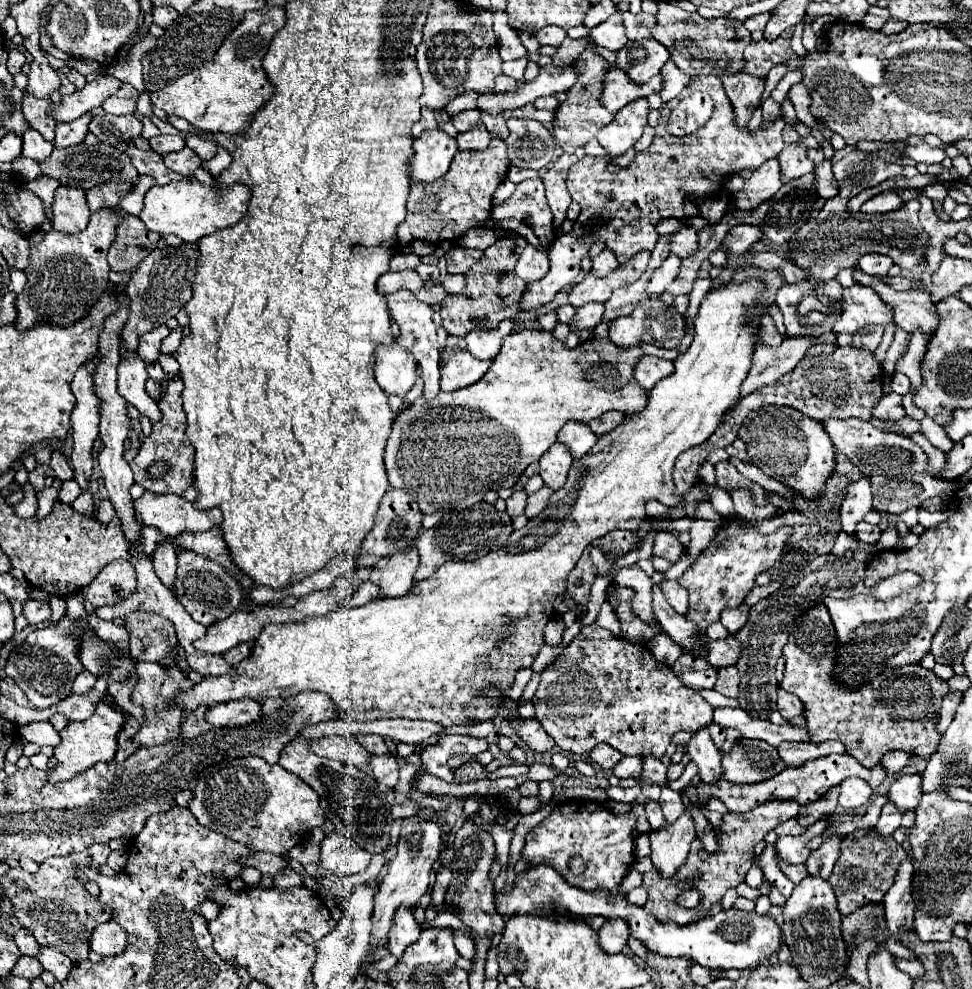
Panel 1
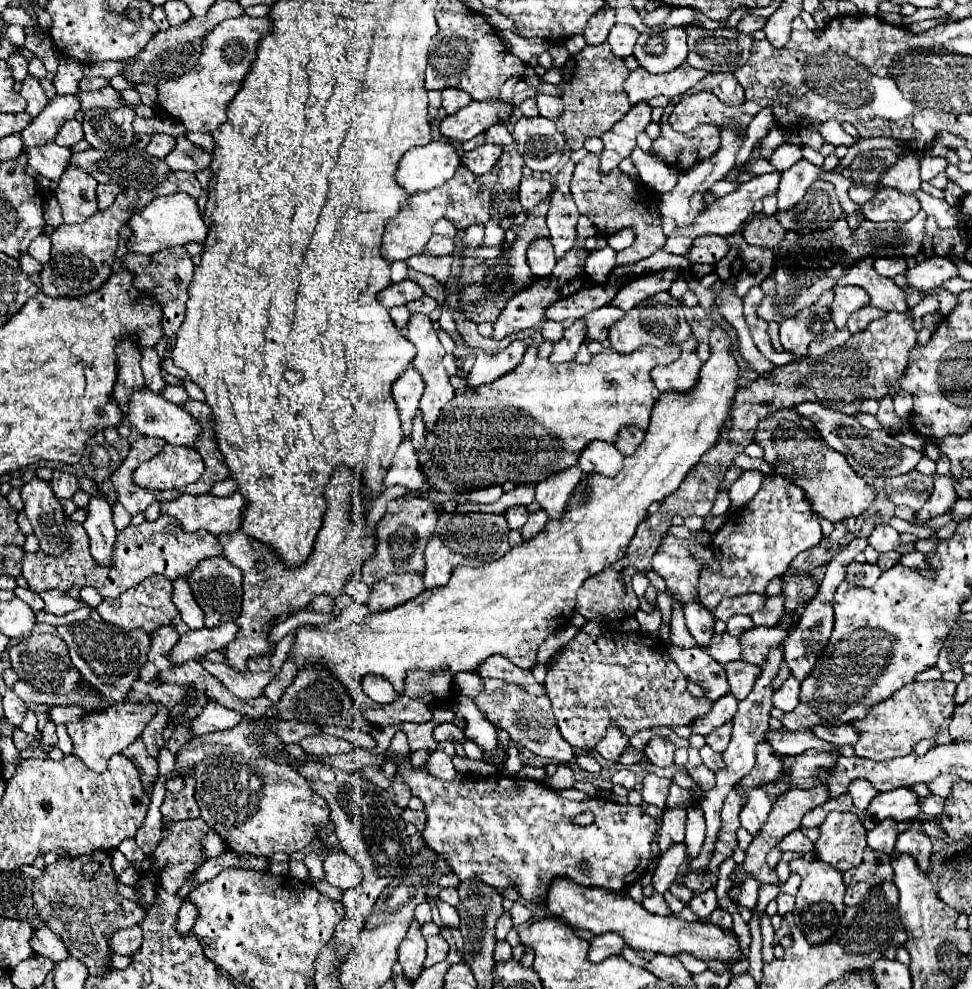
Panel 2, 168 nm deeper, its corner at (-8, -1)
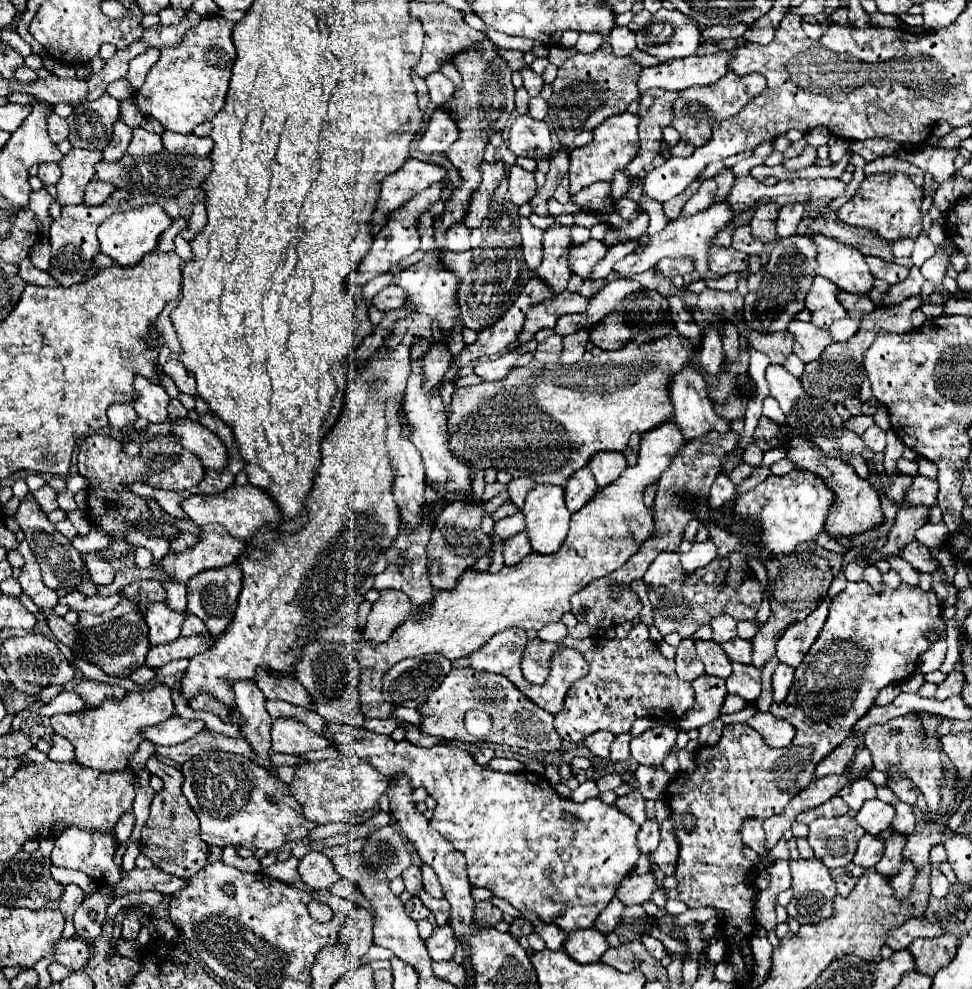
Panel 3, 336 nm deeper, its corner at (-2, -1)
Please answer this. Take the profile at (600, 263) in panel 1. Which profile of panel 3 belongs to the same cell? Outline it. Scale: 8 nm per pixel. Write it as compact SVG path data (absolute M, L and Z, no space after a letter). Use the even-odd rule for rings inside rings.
M588 239L586 243L570 241L570 245L568 245L568 267L572 273L580 275L582 279L588 279L592 267L604 255L606 255L606 247L596 239Z

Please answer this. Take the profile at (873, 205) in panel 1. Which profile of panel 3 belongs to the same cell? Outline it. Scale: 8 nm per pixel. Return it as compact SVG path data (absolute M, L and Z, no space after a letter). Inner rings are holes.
M888 171L866 175L858 193L838 209L838 219L846 225L864 227L878 233L888 243L898 239L916 239L922 231L922 187L916 187L906 173Z

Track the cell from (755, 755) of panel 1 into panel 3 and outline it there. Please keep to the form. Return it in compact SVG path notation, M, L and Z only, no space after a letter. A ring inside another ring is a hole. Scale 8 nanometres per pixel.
M850 735L822 763L818 763L816 779L824 777L824 775L830 775L830 773L846 773L846 769L848 769L848 755L850 755L850 761L852 761L856 749L860 749L862 745L864 745L864 737L862 735Z

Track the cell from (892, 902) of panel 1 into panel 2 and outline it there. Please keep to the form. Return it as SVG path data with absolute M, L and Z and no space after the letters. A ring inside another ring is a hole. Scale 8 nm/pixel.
M914 821L914 825L908 831L900 833L896 847L894 847L894 853L908 853L910 857L916 859L920 871L928 869L928 861L932 855L932 843L926 835L922 835L918 821Z

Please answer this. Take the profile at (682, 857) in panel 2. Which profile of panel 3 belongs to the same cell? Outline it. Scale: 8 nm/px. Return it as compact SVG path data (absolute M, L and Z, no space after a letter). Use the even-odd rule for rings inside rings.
M654 873L646 875L628 875L618 883L616 897L624 905L642 905L650 899L652 891L656 889L656 877Z

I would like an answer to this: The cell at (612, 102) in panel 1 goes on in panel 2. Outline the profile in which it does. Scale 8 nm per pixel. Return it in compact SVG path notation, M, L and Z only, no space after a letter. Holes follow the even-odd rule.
M688 63L680 65L676 71L670 71L668 75L652 75L642 67L638 67L630 71L628 79L624 81L624 91L632 105L638 101L648 101L658 95L666 95L672 99L692 89L700 79L704 79L704 75L708 73L692 69Z

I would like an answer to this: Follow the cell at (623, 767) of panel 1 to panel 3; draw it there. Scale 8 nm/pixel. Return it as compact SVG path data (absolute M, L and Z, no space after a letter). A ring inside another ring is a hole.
M606 773L596 783L600 791L608 791L608 789L616 789L618 785L622 785L622 777L618 773Z

